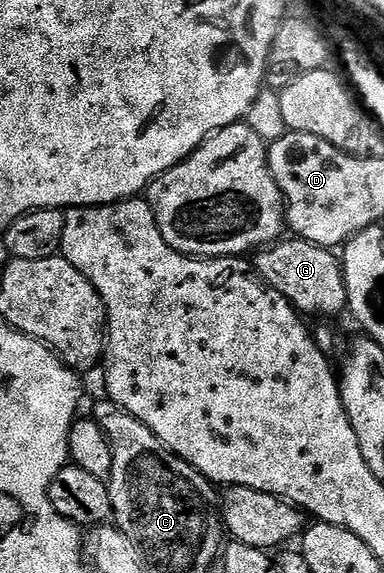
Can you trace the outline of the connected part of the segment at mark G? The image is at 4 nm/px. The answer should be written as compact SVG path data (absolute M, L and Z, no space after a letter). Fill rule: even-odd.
M284 237L255 252L254 271L265 283L278 289L278 293L282 293L301 316L340 315L348 311L344 264L335 250L319 247L299 237Z

